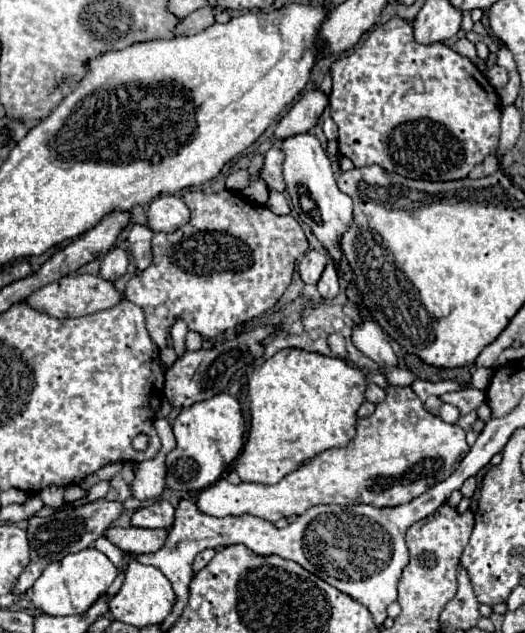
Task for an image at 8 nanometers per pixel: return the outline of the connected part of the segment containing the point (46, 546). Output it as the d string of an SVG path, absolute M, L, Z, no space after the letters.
M96 499L92 503L86 503L82 507L76 507L72 511L56 511L50 517L36 517L30 515L28 517L28 541L30 541L30 565L26 567L26 571L20 575L18 583L16 583L16 593L24 593L28 591L34 581L42 575L42 571L52 563L52 561L60 561L70 553L78 553L86 547L92 547L92 543L104 535L104 531L112 525L112 521L116 521L122 513L122 503L120 501L108 501L108 499Z

